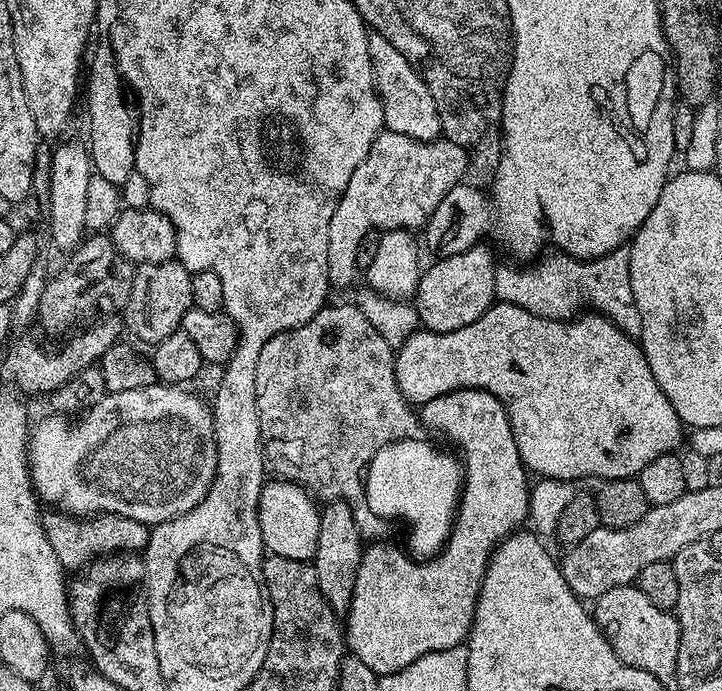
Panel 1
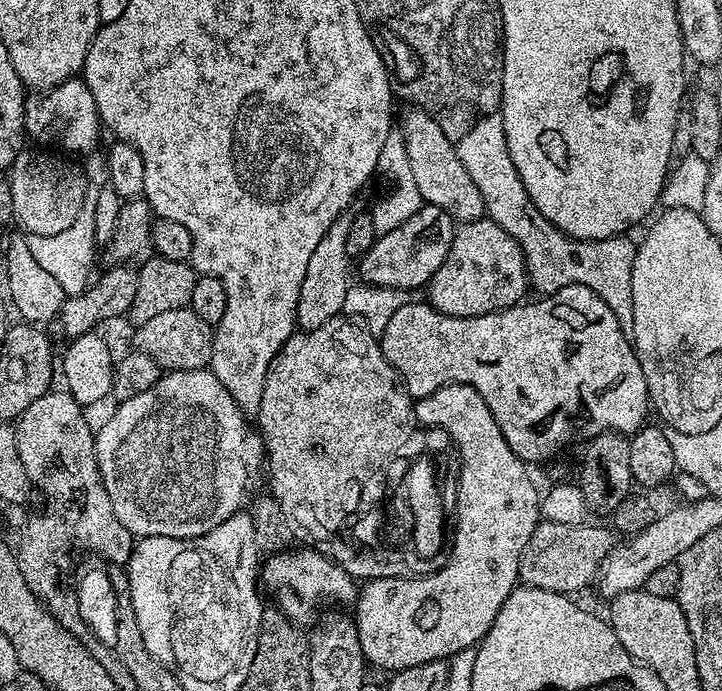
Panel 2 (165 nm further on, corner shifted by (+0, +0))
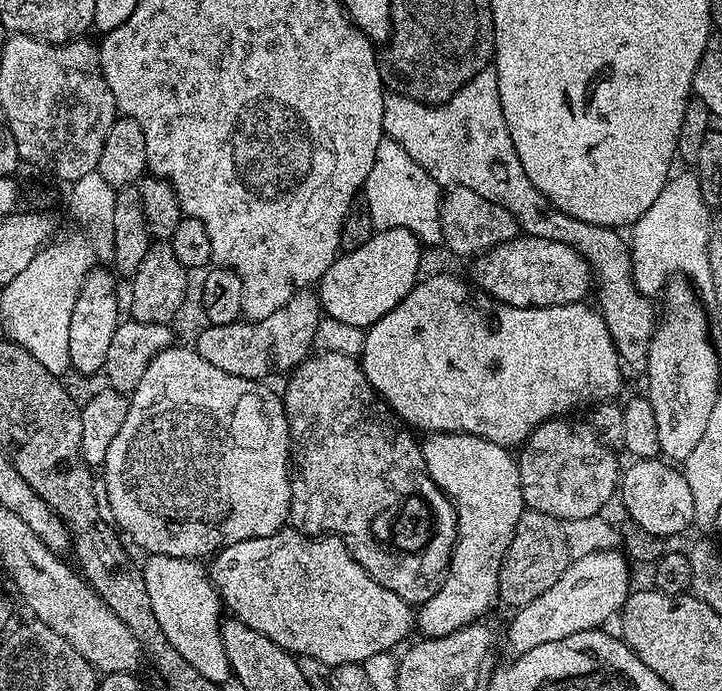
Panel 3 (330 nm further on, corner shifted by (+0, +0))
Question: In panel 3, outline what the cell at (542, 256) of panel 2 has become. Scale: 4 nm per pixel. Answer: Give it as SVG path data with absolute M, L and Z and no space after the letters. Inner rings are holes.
M487 66L471 78L443 104L423 104L392 92L384 97L382 126L385 137L401 144L441 186L461 184L488 197L501 208L510 210L517 225L527 235L541 236L569 244L588 260L594 277L594 296L600 299L598 311L610 330L612 340L621 353L643 353L652 338L658 322L652 313L653 301L641 295L632 280L630 244L615 228L598 226L570 218L558 210L526 178L518 150L510 142L510 130L502 114L498 94L498 74L495 67Z

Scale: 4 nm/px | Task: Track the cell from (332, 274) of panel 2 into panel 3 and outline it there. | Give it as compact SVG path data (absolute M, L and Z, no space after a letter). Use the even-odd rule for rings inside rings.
M305 290L293 294L290 302L286 302L286 306L278 306L270 318L226 326L204 326L200 337L194 341L194 347L206 362L210 362L210 366L218 366L218 370L226 370L226 374L234 374L238 378L264 382L269 379L267 376L291 373L293 368L308 359L313 349L314 332L321 319L319 295Z

